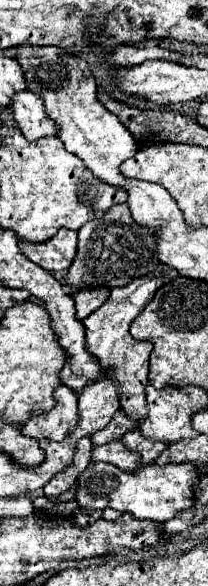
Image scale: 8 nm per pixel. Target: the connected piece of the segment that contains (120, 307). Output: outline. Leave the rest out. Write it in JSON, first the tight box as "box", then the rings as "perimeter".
{"box":[83,265,177,421],"perimeter":[[[159,265],[151,275],[131,281],[127,287],[113,289],[107,303],[101,305],[95,313],[91,313],[83,321],[83,325],[87,329],[85,349],[89,349],[89,355],[97,359],[97,363],[101,365],[101,371],[105,371],[109,375],[113,385],[119,385],[117,393],[119,393],[121,409],[125,411],[127,417],[131,417],[135,421],[145,419],[145,413],[147,413],[147,403],[145,403],[145,387],[149,383],[147,363],[149,363],[153,345],[149,345],[147,341],[135,341],[129,335],[129,325],[145,309],[145,305],[153,299],[155,291],[161,285],[169,283],[173,277],[177,277],[175,269],[171,269],[167,265]]]}

